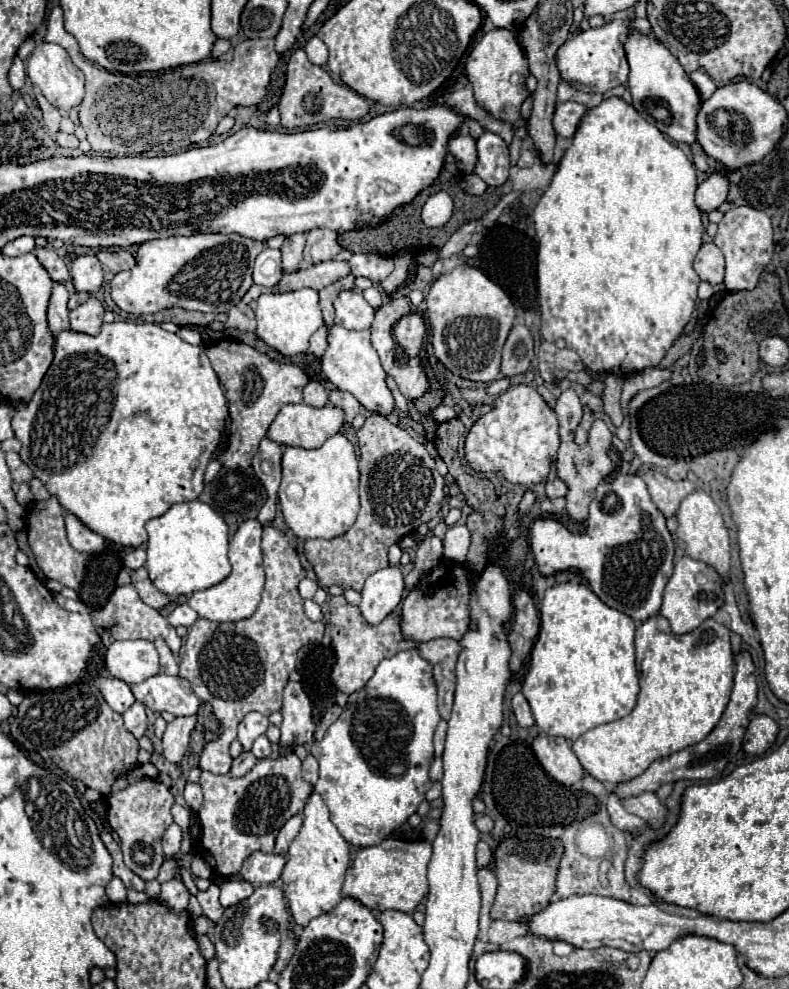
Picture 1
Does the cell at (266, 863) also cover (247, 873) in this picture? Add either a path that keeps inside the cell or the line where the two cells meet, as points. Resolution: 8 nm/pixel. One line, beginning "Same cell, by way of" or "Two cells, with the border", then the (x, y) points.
Same cell, by way of (264, 861)

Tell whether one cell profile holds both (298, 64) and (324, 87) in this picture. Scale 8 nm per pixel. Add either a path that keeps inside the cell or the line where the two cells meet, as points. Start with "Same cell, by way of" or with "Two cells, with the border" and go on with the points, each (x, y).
Same cell, by way of (320, 82), (326, 85)

